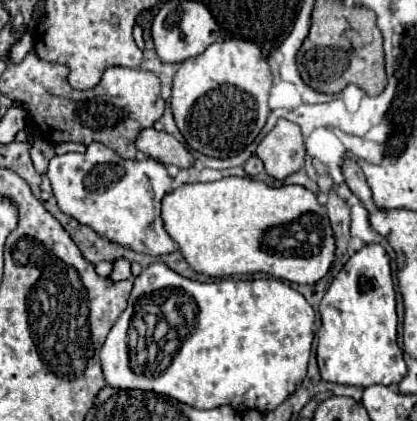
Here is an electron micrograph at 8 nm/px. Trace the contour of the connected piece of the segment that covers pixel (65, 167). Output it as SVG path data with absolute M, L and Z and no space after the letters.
M89 143L85 153L55 155L49 161L47 177L51 179L53 195L57 199L59 209L65 215L71 215L73 219L77 219L81 225L91 227L95 233L99 233L107 241L133 249L137 253L147 253L147 255L155 255L155 257L173 253L177 249L177 245L171 241L171 237L163 229L163 219L161 219L161 199L173 189L173 179L167 173L163 163L159 163L155 159L127 161L101 143Z

